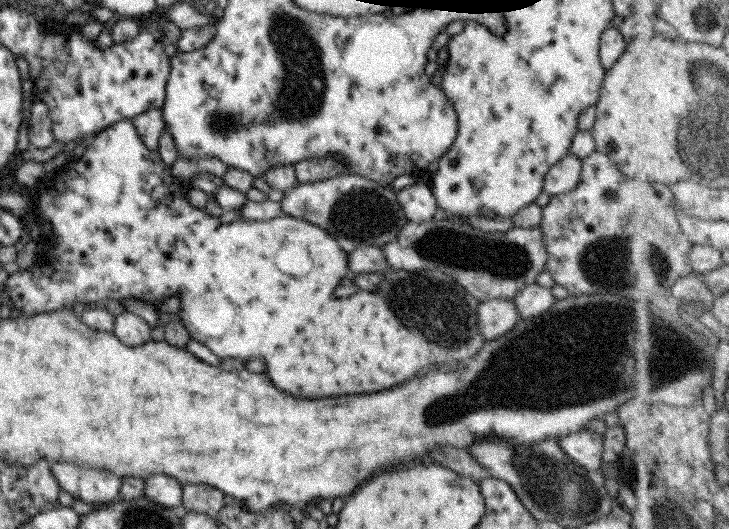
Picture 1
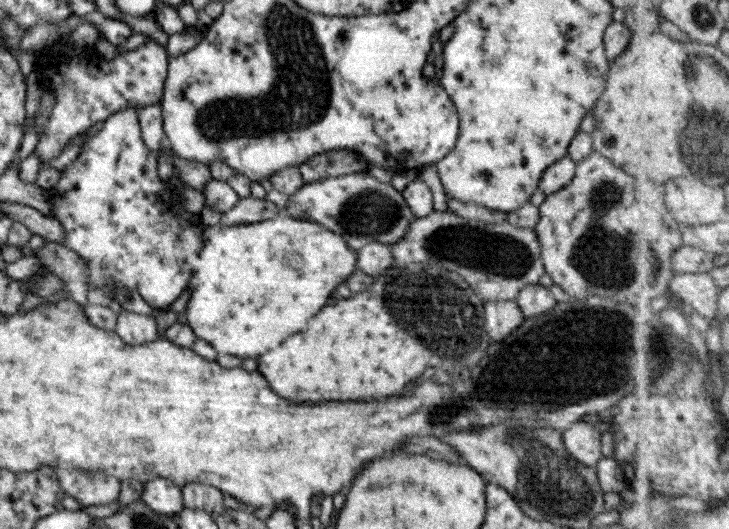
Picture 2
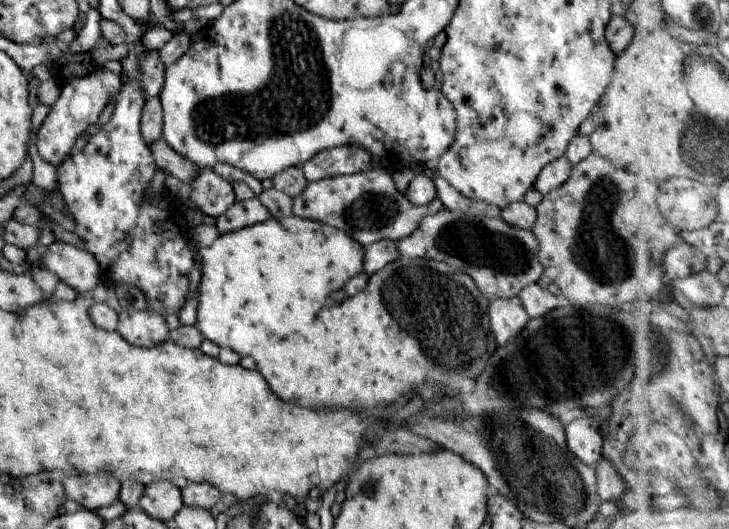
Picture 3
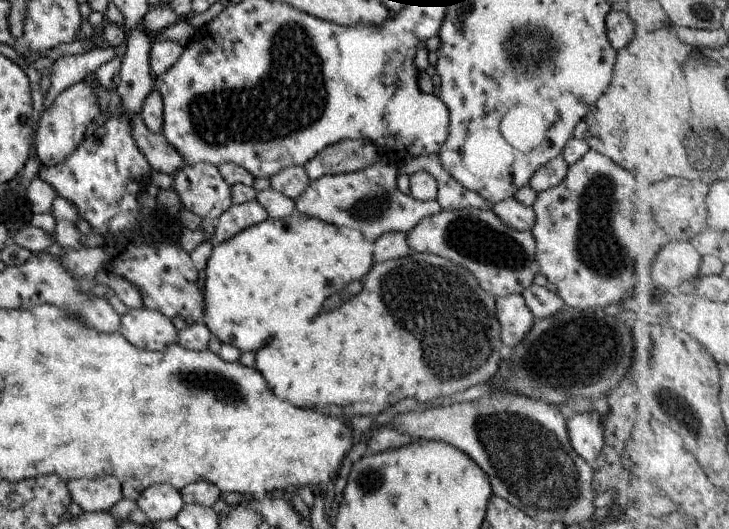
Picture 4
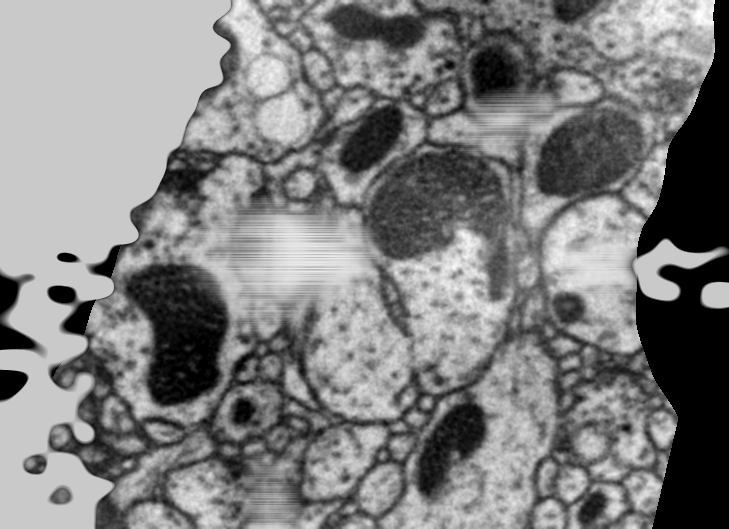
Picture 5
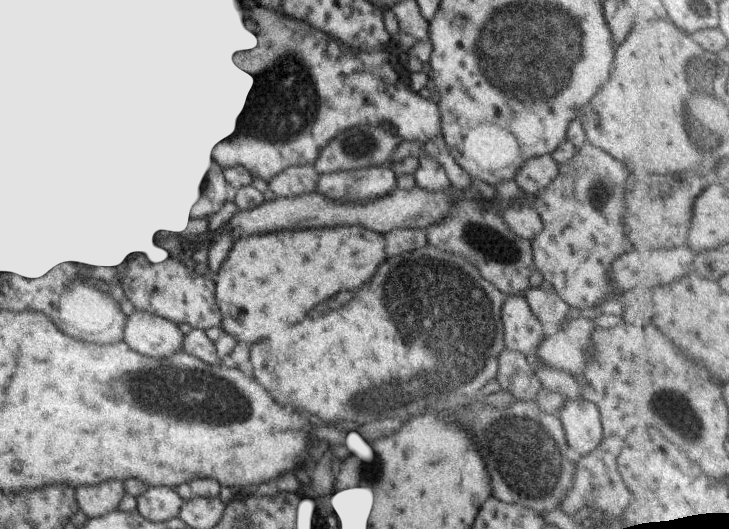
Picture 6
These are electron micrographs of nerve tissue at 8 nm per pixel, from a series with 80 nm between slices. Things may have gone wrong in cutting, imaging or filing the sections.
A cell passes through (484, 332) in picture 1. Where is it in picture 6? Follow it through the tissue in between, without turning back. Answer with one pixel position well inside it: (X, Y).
(521, 332)

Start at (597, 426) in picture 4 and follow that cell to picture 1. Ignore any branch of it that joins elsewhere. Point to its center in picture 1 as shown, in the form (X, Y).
(586, 449)

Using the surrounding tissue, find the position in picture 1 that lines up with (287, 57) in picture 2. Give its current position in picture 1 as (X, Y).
(287, 57)

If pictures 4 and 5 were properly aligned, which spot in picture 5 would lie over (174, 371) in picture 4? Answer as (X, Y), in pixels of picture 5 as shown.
(424, 474)

